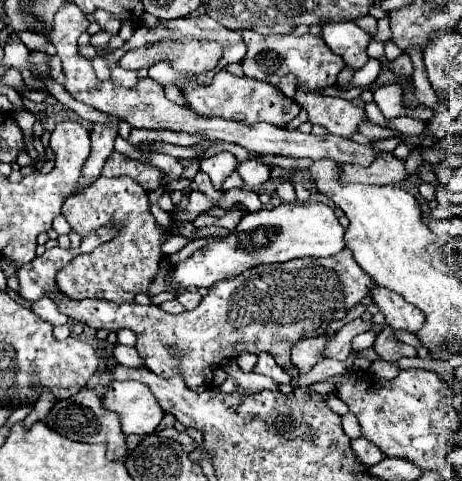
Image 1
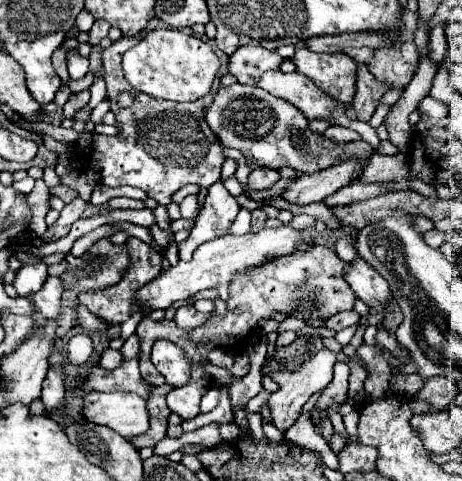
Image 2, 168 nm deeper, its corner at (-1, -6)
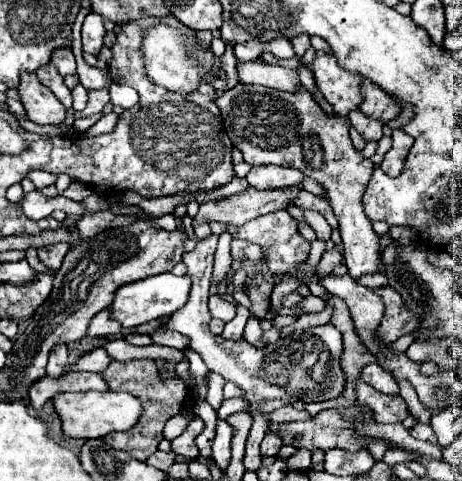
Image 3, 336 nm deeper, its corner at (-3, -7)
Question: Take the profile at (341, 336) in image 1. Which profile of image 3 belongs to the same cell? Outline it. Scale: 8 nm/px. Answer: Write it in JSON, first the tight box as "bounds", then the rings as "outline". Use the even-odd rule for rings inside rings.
{"bounds":[260,434,282,456],"outline":[[[266,434],[266,438],[262,440],[262,446],[260,446],[260,452],[262,452],[262,456],[276,456],[280,448],[282,448],[282,440],[276,434]]]}

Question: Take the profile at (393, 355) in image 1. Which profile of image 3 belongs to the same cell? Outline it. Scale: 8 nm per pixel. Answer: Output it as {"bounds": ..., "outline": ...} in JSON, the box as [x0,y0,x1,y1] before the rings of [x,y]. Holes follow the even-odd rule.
{"bounds":[362,364,400,396],"outline":[[[368,364],[362,370],[362,382],[370,384],[372,388],[376,388],[378,392],[388,394],[388,396],[398,396],[400,394],[400,388],[394,382],[394,378],[386,370],[382,370],[378,364]]]}

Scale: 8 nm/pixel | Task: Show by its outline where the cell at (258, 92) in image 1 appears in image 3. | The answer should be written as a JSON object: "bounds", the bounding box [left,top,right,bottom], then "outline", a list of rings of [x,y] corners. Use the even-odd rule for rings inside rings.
{"bounds":[216,84,378,280],"outline":[[[236,84],[232,90],[226,90],[218,96],[216,104],[220,106],[222,112],[222,122],[224,128],[234,142],[244,154],[244,160],[252,166],[262,166],[262,164],[278,164],[278,166],[290,166],[300,170],[304,176],[320,182],[324,190],[328,192],[330,204],[334,208],[334,214],[338,218],[338,230],[342,236],[344,244],[344,264],[348,266],[348,274],[356,280],[362,274],[368,272],[378,272],[378,236],[372,230],[372,222],[364,214],[362,208],[362,194],[366,190],[366,184],[372,176],[374,164],[352,146],[352,140],[348,136],[350,132],[350,120],[340,118],[340,116],[328,116],[318,102],[312,98],[312,94],[300,86],[296,92],[280,92],[280,90],[270,90],[264,86],[250,86],[250,84]]]}

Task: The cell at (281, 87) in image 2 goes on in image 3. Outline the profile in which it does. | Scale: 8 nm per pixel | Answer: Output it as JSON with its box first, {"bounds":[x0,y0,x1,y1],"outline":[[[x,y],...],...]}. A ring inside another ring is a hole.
{"bounds":[236,58,300,92],"outline":[[[260,58],[250,62],[238,62],[236,72],[242,84],[260,84],[260,86],[268,86],[268,88],[284,90],[284,92],[294,92],[300,84],[296,70],[274,66]]]}

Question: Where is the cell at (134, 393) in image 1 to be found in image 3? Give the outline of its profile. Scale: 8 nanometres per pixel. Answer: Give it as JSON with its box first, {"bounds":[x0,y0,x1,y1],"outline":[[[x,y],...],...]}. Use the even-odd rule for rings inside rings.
{"bounds":[52,390,142,440],"outline":[[[88,390],[88,392],[68,392],[68,394],[58,394],[52,398],[54,410],[60,416],[62,422],[62,432],[70,438],[80,438],[80,440],[90,440],[90,438],[102,438],[108,432],[118,432],[118,430],[126,430],[132,428],[132,424],[136,424],[140,412],[142,412],[142,404],[126,394],[126,392],[96,392],[96,390]]]}

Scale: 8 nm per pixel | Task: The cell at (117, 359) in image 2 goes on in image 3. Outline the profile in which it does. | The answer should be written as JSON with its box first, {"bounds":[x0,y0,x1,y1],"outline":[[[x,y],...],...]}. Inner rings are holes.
{"bounds":[68,348,110,372],"outline":[[[94,348],[80,356],[68,370],[88,370],[88,372],[102,372],[104,366],[110,362],[110,356],[106,354],[104,348]]]}

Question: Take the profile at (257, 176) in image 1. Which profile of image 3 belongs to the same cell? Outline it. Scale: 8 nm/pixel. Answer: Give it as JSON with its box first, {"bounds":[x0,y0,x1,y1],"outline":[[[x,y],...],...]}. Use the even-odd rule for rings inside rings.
{"bounds":[246,166,304,190],"outline":[[[252,166],[246,176],[248,184],[256,190],[278,190],[278,188],[304,188],[302,172],[286,166]]]}

